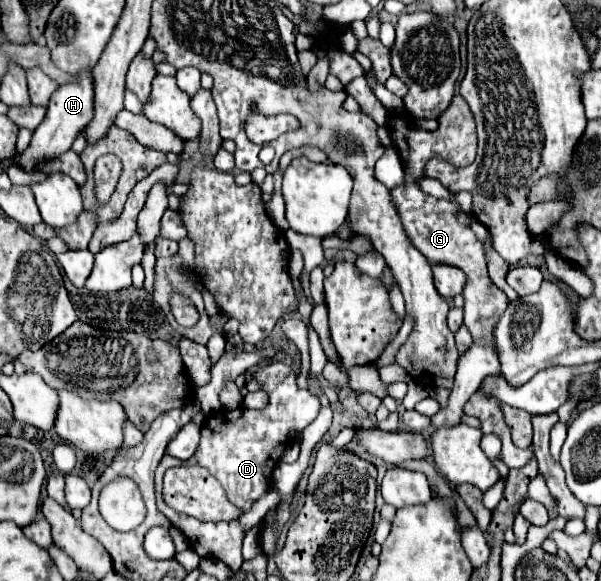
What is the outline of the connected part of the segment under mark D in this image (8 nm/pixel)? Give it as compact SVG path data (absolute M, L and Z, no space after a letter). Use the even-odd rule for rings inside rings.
M272 361L270 365L266 367L260 367L256 373L254 373L254 381L260 383L260 387L268 393L268 405L260 411L250 411L246 407L238 407L234 411L228 411L228 409L220 409L218 413L214 413L212 417L206 419L206 423L202 425L202 439L200 439L200 445L196 449L196 453L188 459L188 465L202 465L206 469L210 469L214 473L214 477L220 481L220 485L224 487L226 491L226 497L230 503L234 503L236 507L240 509L250 509L252 503L262 495L266 493L266 489L270 487L270 477L272 477L272 471L274 467L278 465L280 457L282 457L282 451L286 449L286 445L290 443L290 437L288 433L292 429L298 429L298 431L304 431L318 415L318 409L320 409L320 401L310 395L306 389L300 389L298 383L298 373L294 371L294 367L290 367L288 363L282 363L282 361Z

